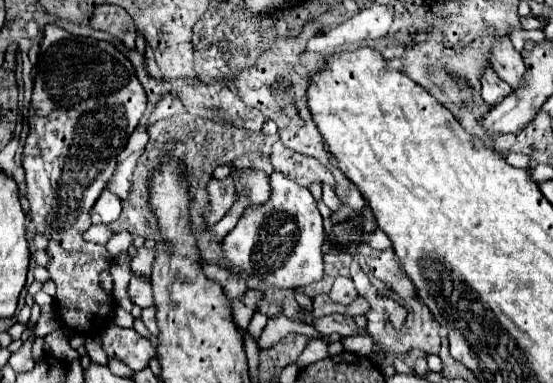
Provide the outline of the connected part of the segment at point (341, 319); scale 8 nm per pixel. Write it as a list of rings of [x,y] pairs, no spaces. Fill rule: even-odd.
[[[304,313],[304,323],[316,325],[316,329],[322,335],[338,333],[342,337],[354,337],[354,335],[360,333],[360,329],[354,323],[354,319],[352,317],[346,317],[346,315],[326,315],[326,317],[320,317],[320,319],[312,319],[310,313]]]

